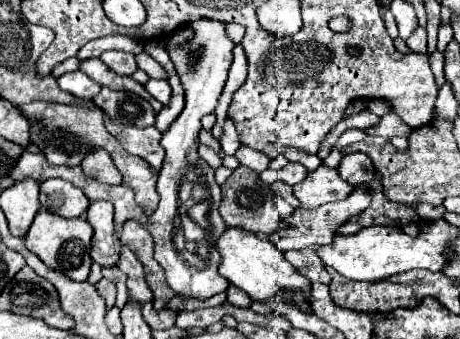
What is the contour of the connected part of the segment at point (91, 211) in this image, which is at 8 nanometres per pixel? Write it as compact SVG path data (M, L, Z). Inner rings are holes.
M91 202L87 208L87 220L93 226L93 238L89 254L101 266L115 266L119 260L121 242L113 224L111 202Z

